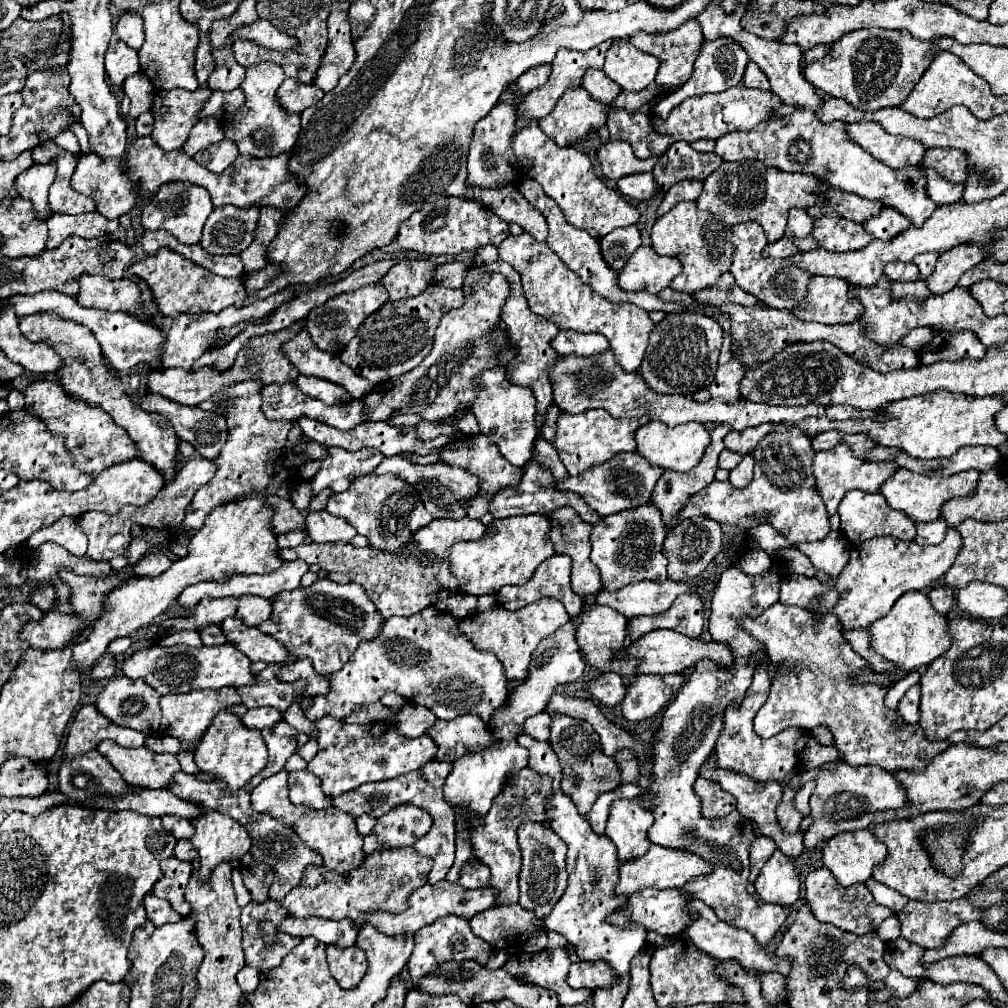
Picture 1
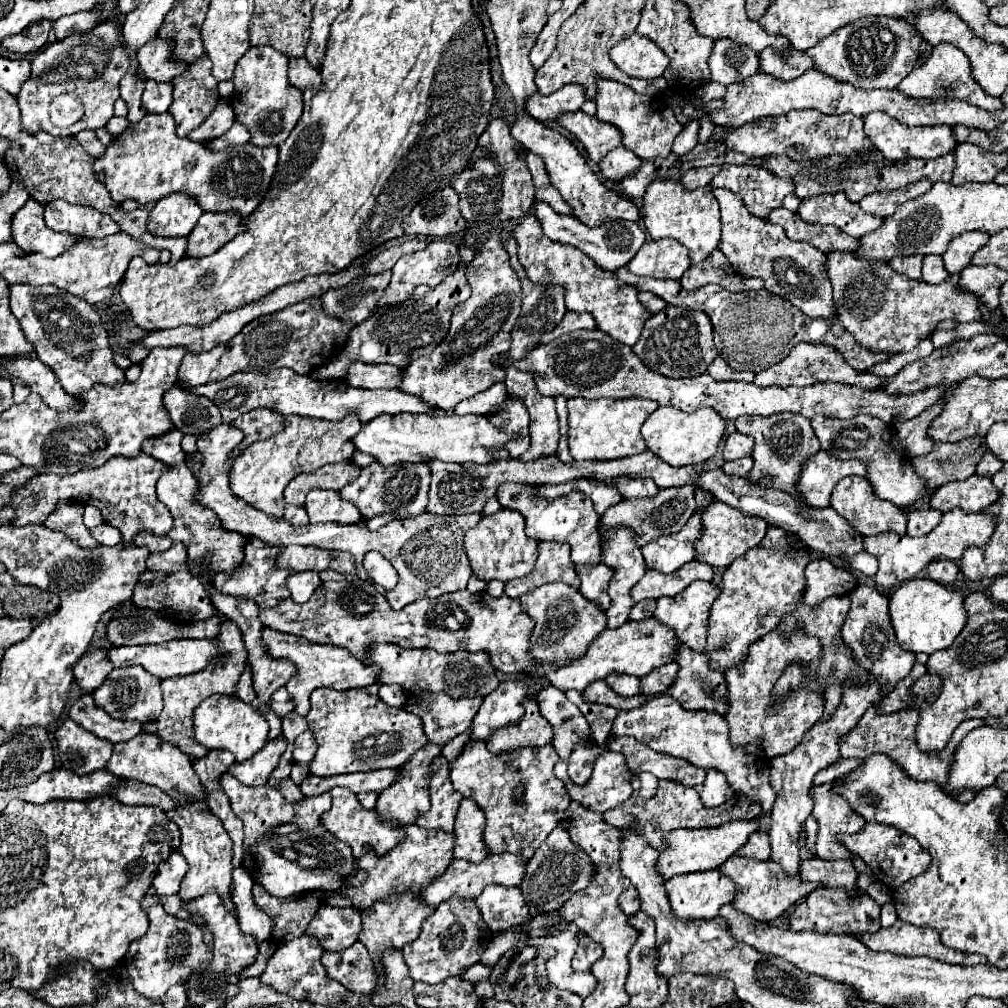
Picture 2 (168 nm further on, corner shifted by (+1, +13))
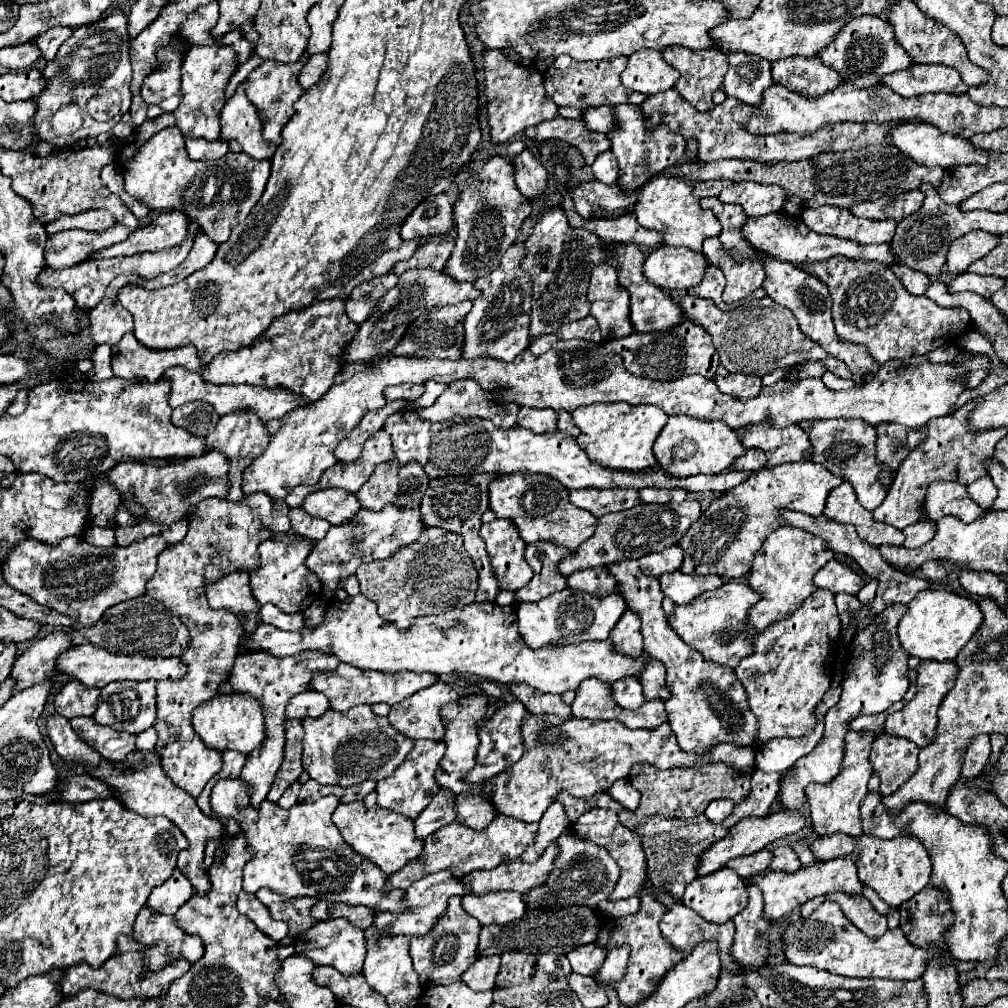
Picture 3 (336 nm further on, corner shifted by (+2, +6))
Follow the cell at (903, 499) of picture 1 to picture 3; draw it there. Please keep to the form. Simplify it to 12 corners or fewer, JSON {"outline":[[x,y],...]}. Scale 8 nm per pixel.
{"outline":[[807,420],[813,462],[849,482],[863,508],[887,496],[877,432],[863,420]]}

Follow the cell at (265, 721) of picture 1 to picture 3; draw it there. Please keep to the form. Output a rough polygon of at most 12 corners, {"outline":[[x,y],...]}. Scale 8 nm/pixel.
{"outline":[[301,692],[287,704],[287,718],[319,718],[329,710],[321,692]]}

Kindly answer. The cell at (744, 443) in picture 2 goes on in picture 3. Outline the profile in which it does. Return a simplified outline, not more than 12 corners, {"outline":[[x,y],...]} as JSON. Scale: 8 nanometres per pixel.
{"outline":[[747,450],[735,460],[733,470],[755,470],[767,464],[765,452]]}

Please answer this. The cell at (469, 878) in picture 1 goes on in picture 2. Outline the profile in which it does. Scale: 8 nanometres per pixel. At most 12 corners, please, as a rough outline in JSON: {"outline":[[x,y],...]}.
{"outline":[[464,799],[456,815],[454,857],[482,863],[484,813]]}

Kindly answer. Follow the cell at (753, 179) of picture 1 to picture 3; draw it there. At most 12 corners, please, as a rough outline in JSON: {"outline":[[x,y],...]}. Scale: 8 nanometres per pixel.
{"outline":[[735,182],[719,196],[747,216],[781,212],[785,190]]}

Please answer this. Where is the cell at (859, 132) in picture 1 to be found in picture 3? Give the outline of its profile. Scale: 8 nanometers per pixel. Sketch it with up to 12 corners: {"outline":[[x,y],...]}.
{"outline":[[923,122],[891,130],[923,166],[985,166],[987,150]]}

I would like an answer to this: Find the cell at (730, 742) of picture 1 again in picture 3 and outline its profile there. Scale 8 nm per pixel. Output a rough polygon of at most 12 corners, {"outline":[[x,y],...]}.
{"outline":[[831,592],[735,668],[759,742],[809,736],[841,622]]}

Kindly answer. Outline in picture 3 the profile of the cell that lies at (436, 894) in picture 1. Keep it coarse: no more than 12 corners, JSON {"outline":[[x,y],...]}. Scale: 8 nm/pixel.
{"outline":[[553,840],[533,864],[519,858],[493,870],[469,872],[473,894],[545,884],[557,856]]}

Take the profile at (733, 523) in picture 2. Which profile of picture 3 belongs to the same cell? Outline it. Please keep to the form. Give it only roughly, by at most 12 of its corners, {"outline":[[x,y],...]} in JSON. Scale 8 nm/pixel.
{"outline":[[823,464],[761,468],[689,532],[685,574],[741,578],[781,512],[821,516]]}

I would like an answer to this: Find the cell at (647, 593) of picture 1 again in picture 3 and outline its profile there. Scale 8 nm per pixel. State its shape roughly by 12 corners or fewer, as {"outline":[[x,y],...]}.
{"outline":[[663,574],[661,590],[677,606],[725,584],[721,576]]}

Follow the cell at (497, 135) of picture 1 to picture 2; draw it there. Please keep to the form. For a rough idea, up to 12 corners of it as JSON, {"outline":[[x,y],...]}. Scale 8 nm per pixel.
{"outline":[[502,117],[488,123],[452,183],[462,243],[528,215],[528,151]]}

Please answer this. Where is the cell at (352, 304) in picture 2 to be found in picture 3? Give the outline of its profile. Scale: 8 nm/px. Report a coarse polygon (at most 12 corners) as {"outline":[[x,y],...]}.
{"outline":[[387,272],[359,284],[347,300],[355,324],[365,322],[377,300],[397,284]]}

